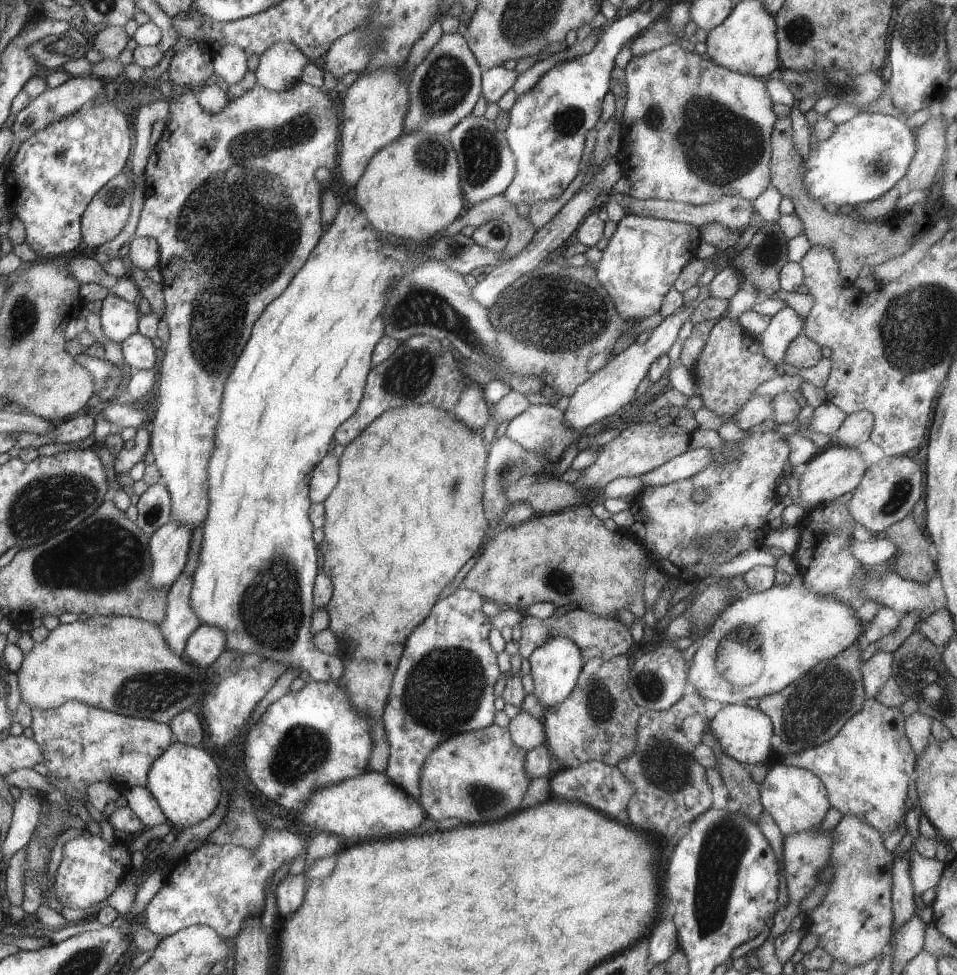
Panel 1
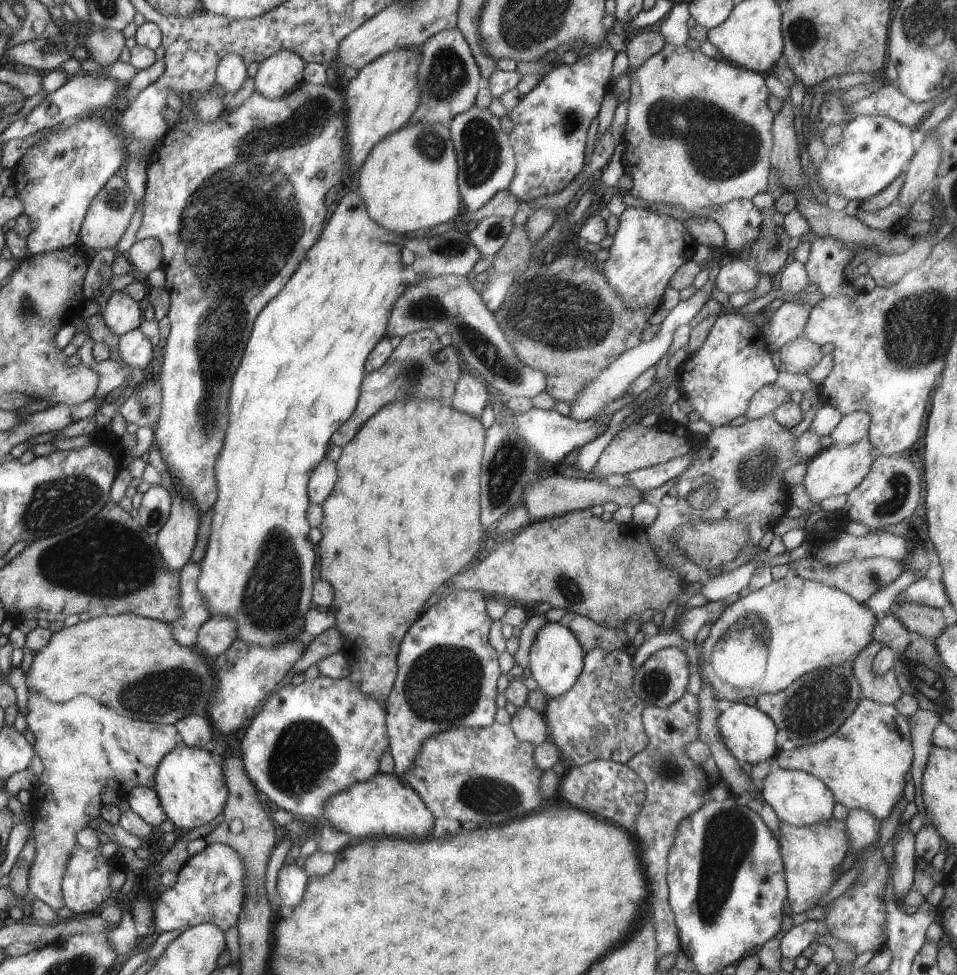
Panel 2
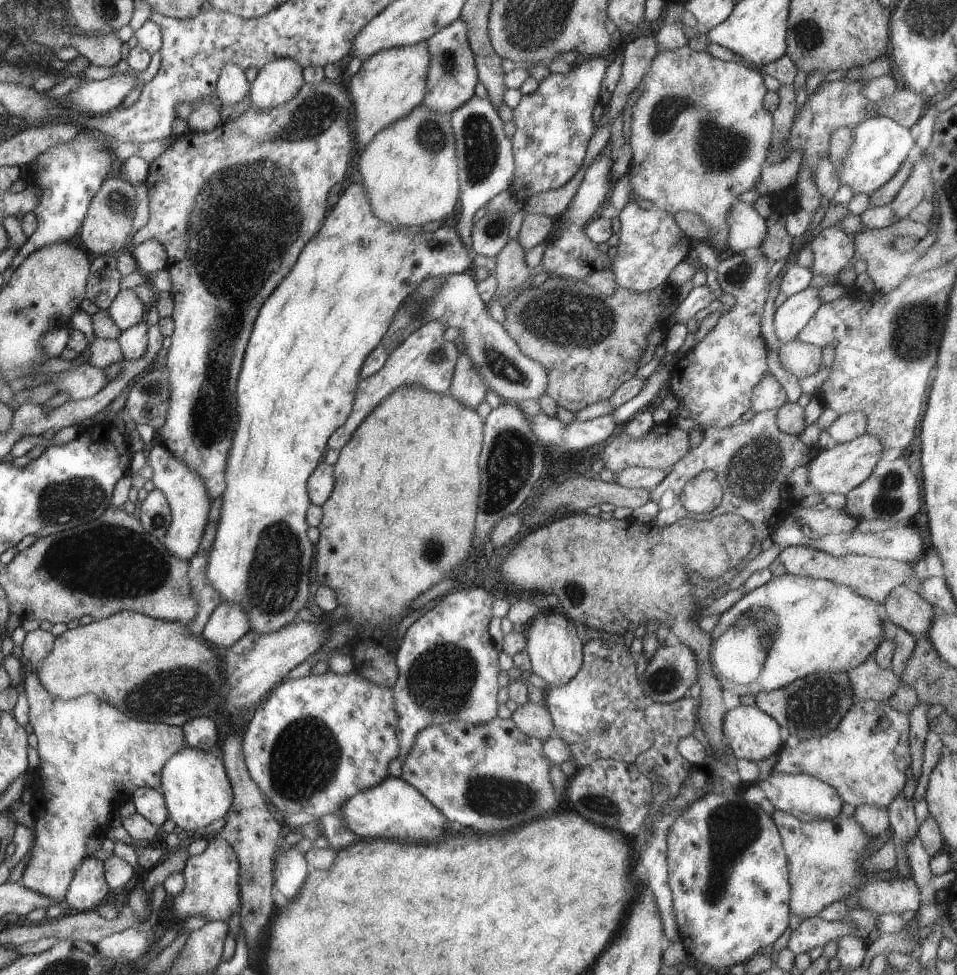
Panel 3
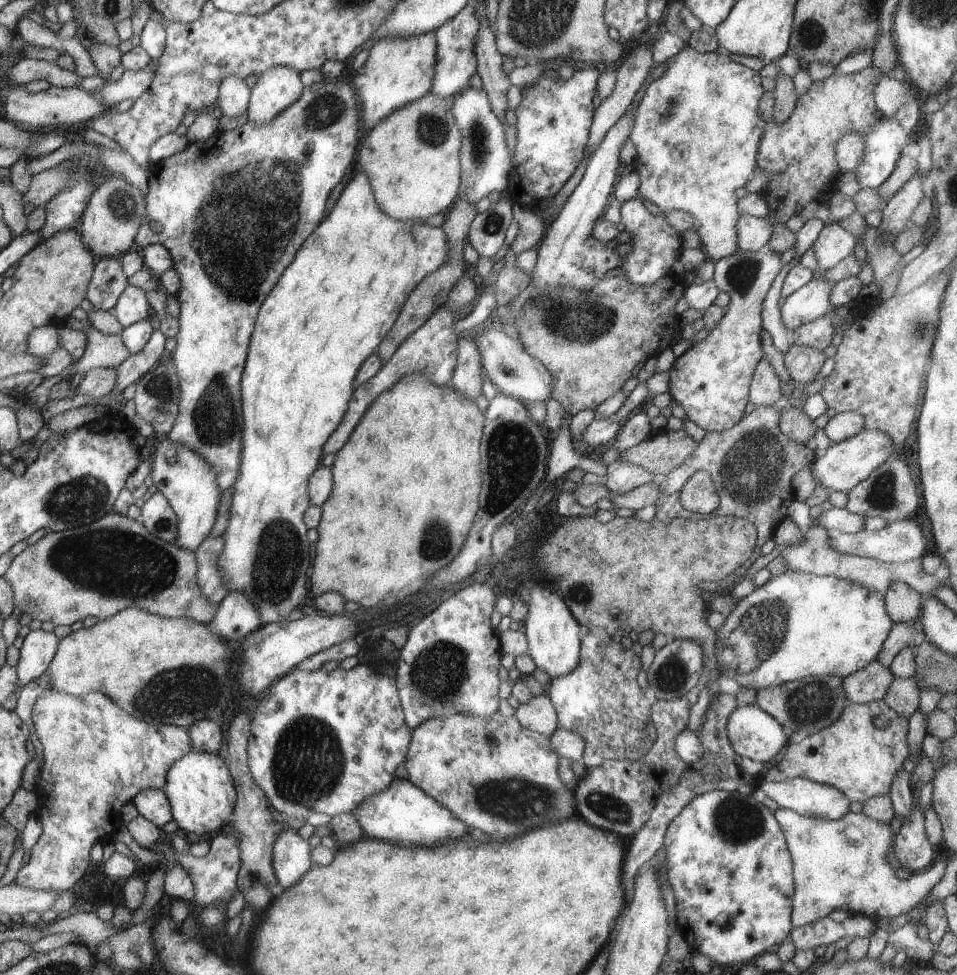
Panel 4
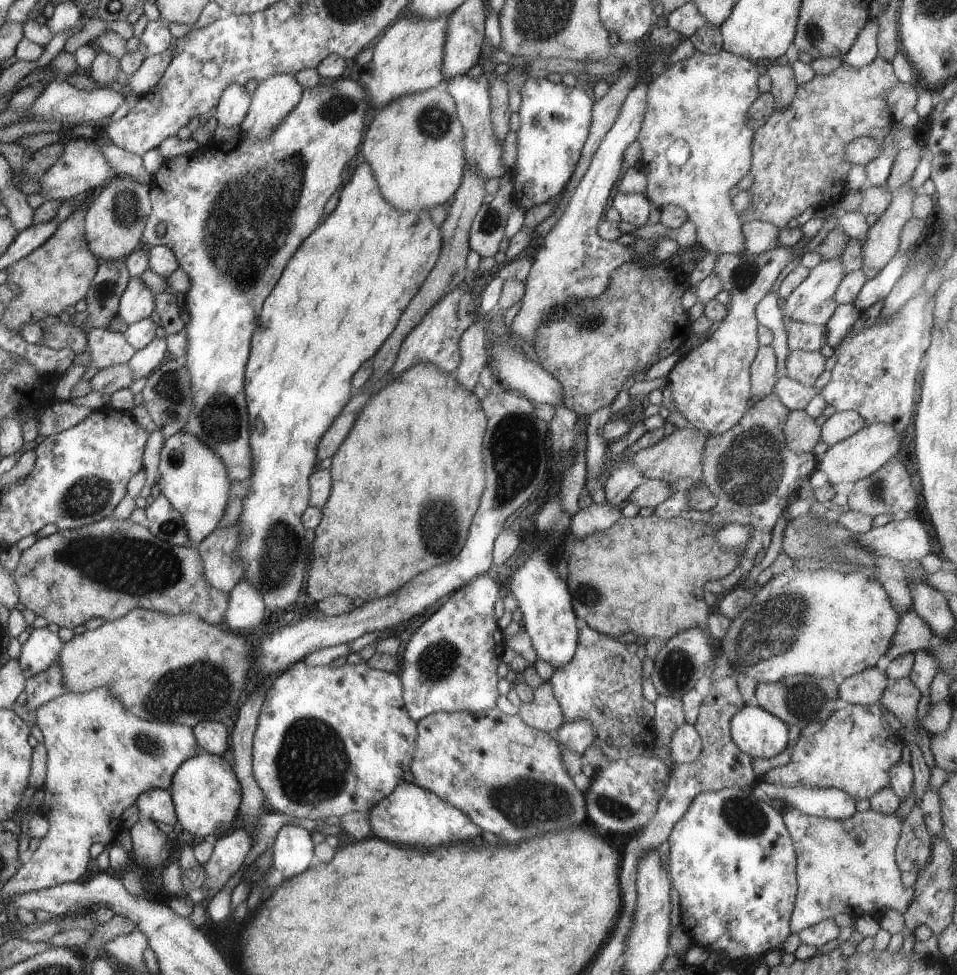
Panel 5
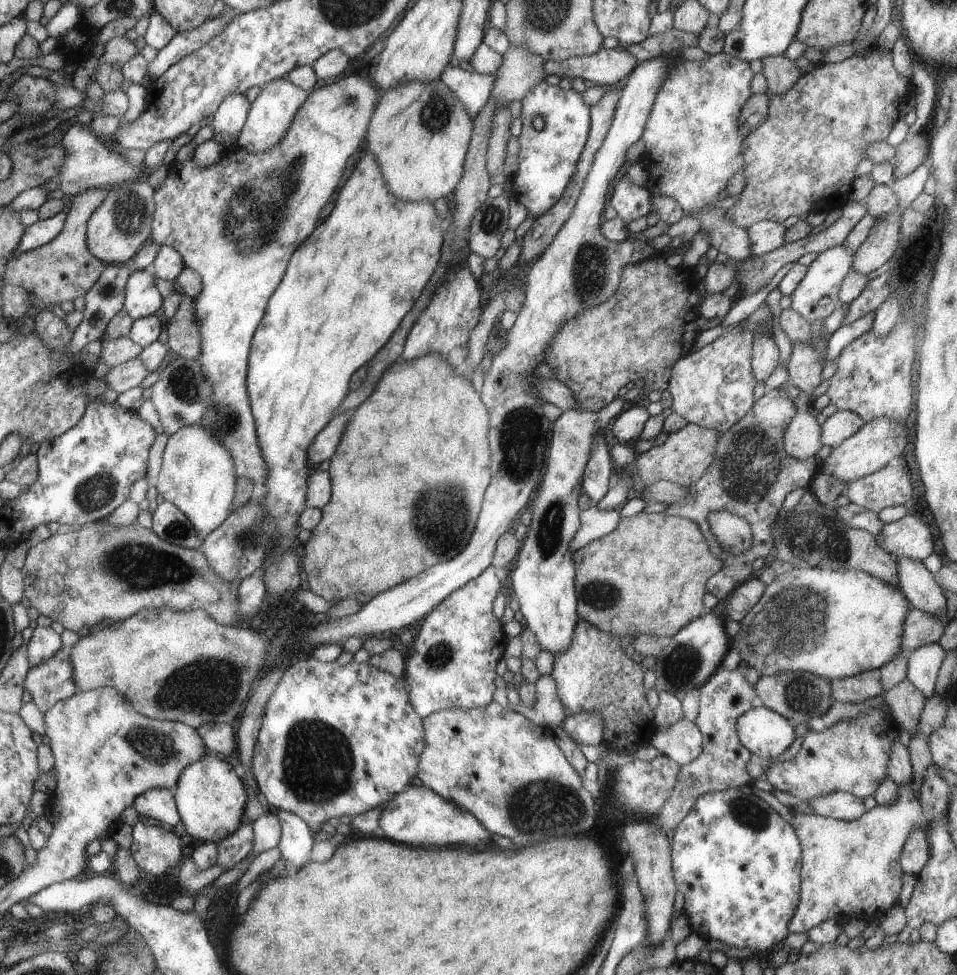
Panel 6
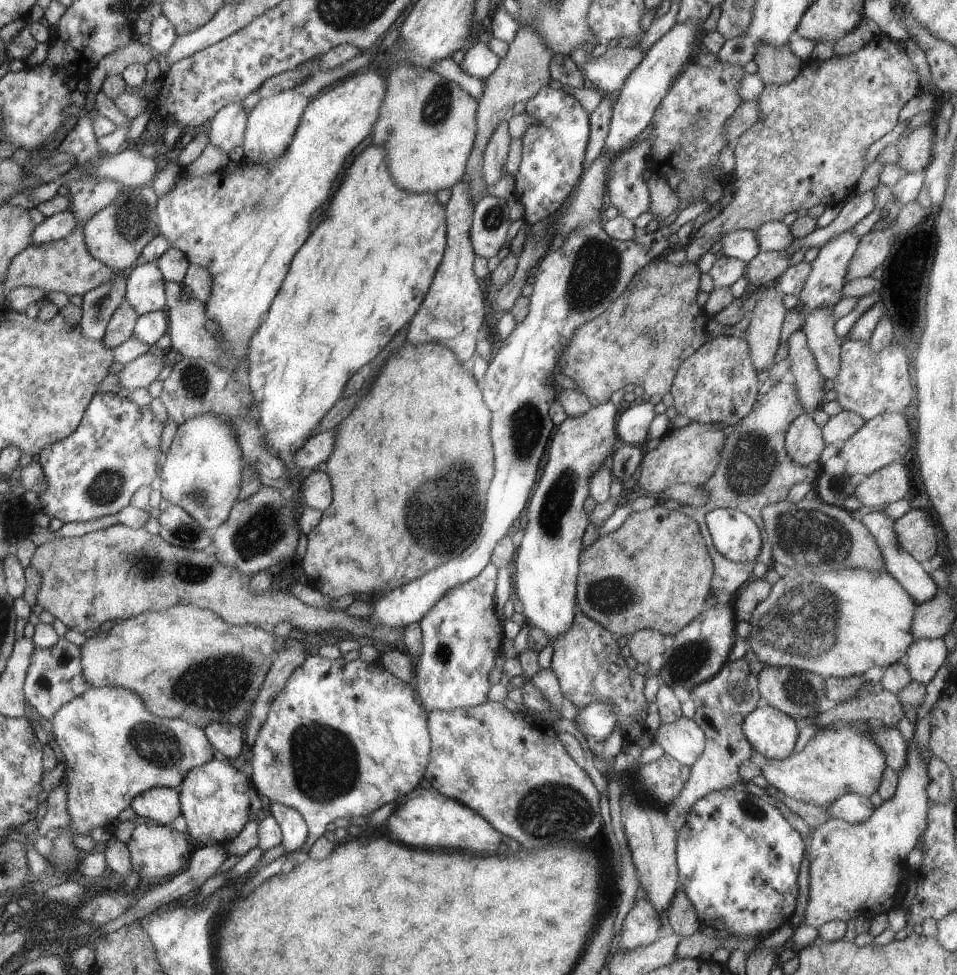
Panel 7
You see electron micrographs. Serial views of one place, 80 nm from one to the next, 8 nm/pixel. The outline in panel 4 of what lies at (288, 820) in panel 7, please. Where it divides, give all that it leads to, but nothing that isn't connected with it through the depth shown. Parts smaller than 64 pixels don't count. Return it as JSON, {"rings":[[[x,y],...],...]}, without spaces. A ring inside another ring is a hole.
{"rings":[[[282,828],[273,846],[277,890],[292,886],[312,868],[311,850],[310,842],[298,830]]]}

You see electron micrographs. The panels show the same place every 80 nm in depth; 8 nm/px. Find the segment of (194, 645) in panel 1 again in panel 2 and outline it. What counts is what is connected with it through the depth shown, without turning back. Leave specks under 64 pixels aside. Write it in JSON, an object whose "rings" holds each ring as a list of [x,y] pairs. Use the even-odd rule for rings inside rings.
{"rings":[[[212,615],[201,627],[194,648],[216,658],[226,652],[237,639],[237,622],[230,617]]]}

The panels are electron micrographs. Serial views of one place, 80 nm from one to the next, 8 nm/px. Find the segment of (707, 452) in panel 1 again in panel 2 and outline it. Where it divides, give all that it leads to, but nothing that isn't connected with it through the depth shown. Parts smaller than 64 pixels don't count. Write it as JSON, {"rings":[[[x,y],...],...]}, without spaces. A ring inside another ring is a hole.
{"rings":[[[690,452],[686,456],[669,460],[662,464],[629,472],[626,475],[628,483],[642,492],[652,490],[663,485],[667,480],[682,474],[682,471],[697,457],[697,452]]]}

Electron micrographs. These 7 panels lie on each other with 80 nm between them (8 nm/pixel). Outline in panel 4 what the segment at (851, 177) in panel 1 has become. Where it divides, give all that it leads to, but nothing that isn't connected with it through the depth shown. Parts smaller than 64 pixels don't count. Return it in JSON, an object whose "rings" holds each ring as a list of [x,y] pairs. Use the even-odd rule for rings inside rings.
{"rings":[[[885,117],[866,135],[865,155],[857,166],[862,188],[877,189],[892,173],[902,147],[915,137],[912,130],[903,128],[895,118]]]}

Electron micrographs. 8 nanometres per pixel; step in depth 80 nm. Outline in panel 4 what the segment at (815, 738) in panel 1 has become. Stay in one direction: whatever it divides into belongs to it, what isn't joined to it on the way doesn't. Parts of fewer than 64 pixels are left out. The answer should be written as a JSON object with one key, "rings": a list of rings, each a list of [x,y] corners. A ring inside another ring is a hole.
{"rings":[[[807,676],[785,682],[774,688],[758,689],[755,704],[778,720],[788,730],[786,734],[806,729],[811,735],[833,723],[842,714],[848,700],[842,686],[822,688],[822,676]]]}

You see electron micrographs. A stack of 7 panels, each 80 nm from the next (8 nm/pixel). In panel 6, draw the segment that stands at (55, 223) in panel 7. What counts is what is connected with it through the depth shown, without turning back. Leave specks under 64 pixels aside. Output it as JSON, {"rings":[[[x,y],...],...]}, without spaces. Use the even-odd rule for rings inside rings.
{"rings":[[[64,210],[50,218],[41,218],[37,223],[30,225],[26,228],[21,244],[14,255],[41,247],[48,244],[51,240],[56,239],[65,228],[66,219],[67,211]]]}

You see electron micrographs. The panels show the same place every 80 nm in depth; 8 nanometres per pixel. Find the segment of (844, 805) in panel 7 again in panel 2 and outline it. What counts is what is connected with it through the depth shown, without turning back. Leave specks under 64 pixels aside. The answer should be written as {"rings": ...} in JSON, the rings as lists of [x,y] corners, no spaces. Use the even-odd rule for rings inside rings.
{"rings":[[[774,766],[771,773],[760,780],[759,785],[762,800],[772,806],[780,821],[803,827],[832,818],[833,808],[837,803],[835,796],[826,784],[813,774]]]}

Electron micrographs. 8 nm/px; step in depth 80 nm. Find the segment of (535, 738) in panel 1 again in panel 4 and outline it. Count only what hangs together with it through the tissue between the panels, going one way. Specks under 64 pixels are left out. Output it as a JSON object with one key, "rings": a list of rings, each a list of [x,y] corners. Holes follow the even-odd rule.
{"rings":[[[548,692],[533,696],[527,703],[521,703],[515,713],[522,726],[550,738],[559,728],[557,708]]]}

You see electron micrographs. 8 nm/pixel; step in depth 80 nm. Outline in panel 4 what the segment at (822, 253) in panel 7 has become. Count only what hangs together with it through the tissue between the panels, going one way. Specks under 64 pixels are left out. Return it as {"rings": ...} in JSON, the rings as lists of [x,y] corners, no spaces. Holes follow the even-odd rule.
{"rings":[[[813,276],[810,282],[786,297],[780,310],[791,338],[795,328],[819,319],[835,308],[830,300],[833,288],[832,281]]]}

